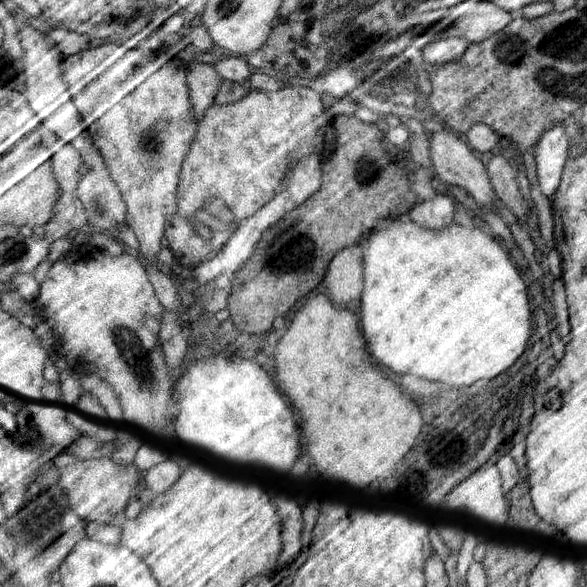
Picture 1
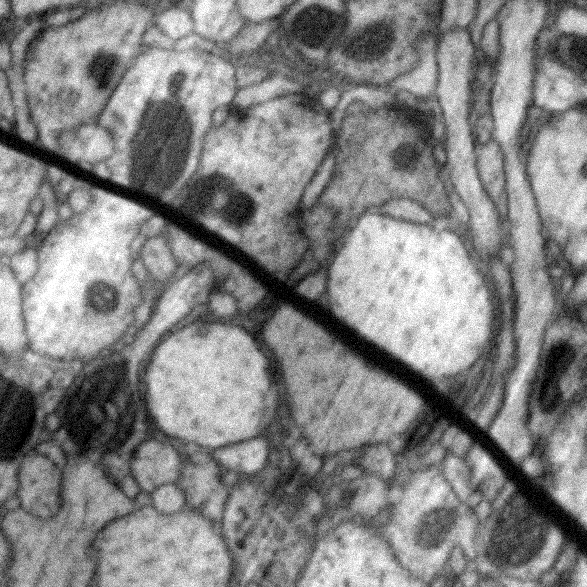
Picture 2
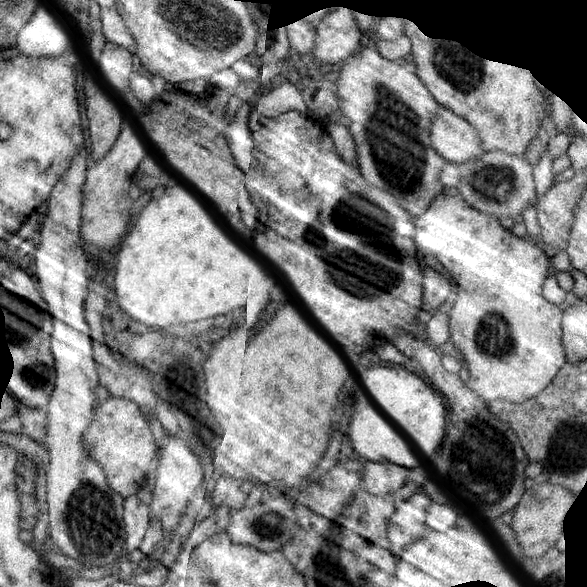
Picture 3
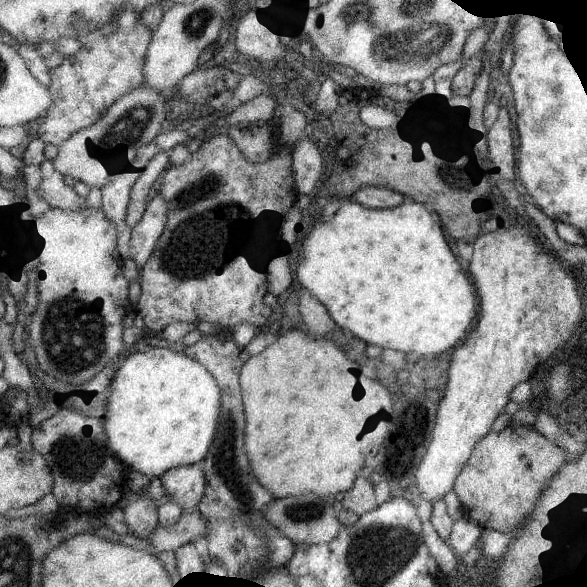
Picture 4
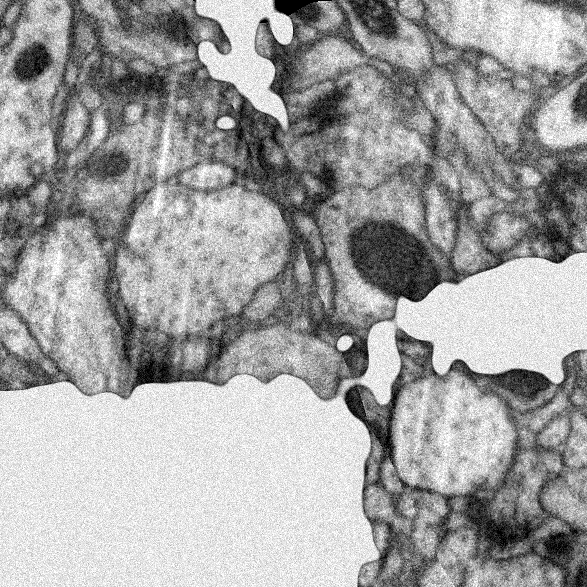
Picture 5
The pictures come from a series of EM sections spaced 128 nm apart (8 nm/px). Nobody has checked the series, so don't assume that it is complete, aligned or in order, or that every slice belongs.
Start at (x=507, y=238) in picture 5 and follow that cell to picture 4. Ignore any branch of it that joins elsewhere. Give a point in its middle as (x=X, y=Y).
(x=56, y=194)

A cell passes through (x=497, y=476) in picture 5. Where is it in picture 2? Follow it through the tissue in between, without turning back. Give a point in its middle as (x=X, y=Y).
(x=204, y=385)

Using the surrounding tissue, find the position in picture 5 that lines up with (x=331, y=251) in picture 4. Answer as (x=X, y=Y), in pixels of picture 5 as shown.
(x=246, y=233)

